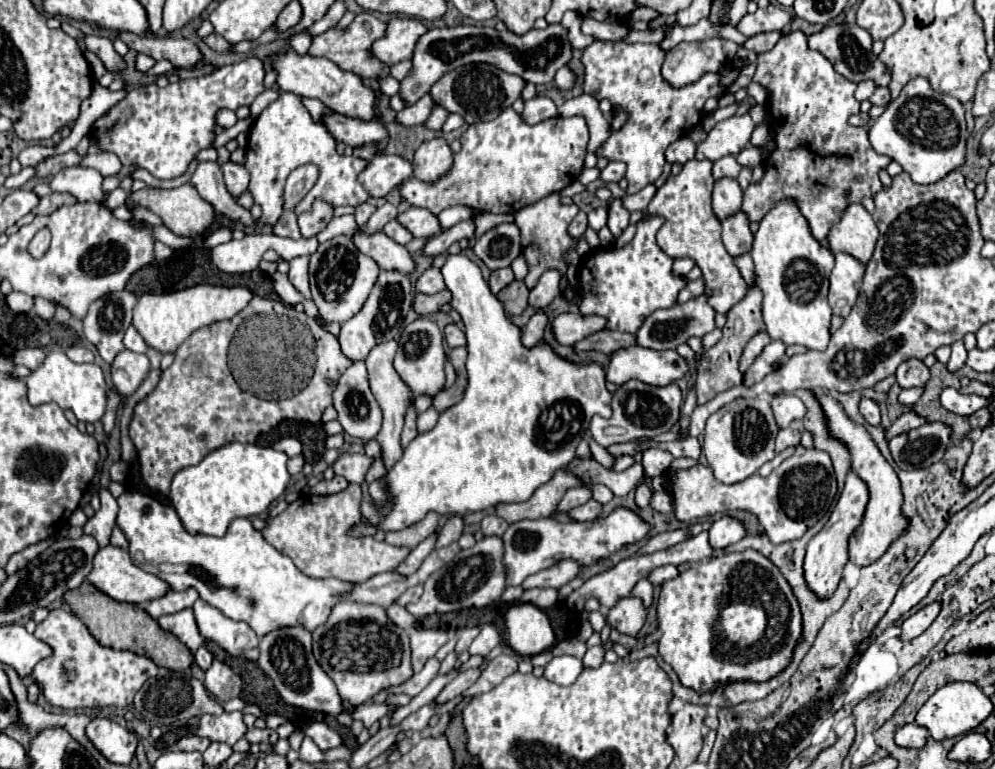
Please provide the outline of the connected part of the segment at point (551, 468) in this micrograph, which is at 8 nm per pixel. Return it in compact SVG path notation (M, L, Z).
M448 255L440 271L446 289L452 293L450 305L460 313L466 327L468 387L462 401L446 409L432 431L418 435L404 449L402 459L382 479L370 483L370 495L380 521L376 525L370 521L354 525L348 533L352 537L374 535L376 531L400 531L422 521L428 511L440 515L464 515L484 511L498 503L522 503L576 457L576 447L588 431L592 415L610 417L610 393L604 379L606 371L600 363L570 363L558 357L546 343L526 349L520 341L522 331L506 317L502 303L492 295L480 267L466 255Z

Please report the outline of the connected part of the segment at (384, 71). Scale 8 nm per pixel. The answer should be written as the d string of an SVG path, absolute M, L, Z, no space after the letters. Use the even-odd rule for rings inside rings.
M360 13L360 15L356 15L356 19L348 27L328 29L328 31L316 35L310 49L308 49L308 53L316 55L316 57L326 57L326 59L334 61L338 67L342 67L344 71L356 73L360 77L372 77L372 79L386 77L390 73L388 65L378 61L376 57L370 57L370 47L376 39L384 37L384 29L386 29L386 23L382 23L380 19L376 19L370 13Z

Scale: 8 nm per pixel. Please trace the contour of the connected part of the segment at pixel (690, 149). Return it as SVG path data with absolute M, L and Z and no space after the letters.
M682 137L668 147L668 163L684 165L686 161L694 159L694 151L696 151L696 143L690 137Z

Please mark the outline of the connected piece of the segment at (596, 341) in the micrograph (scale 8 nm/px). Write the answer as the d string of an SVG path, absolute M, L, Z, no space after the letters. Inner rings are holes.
M598 331L598 333L592 333L588 337L584 337L582 341L578 341L574 345L574 351L600 351L600 353L610 353L614 351L614 347L632 347L636 345L634 343L634 335L630 333L620 333L620 331Z

